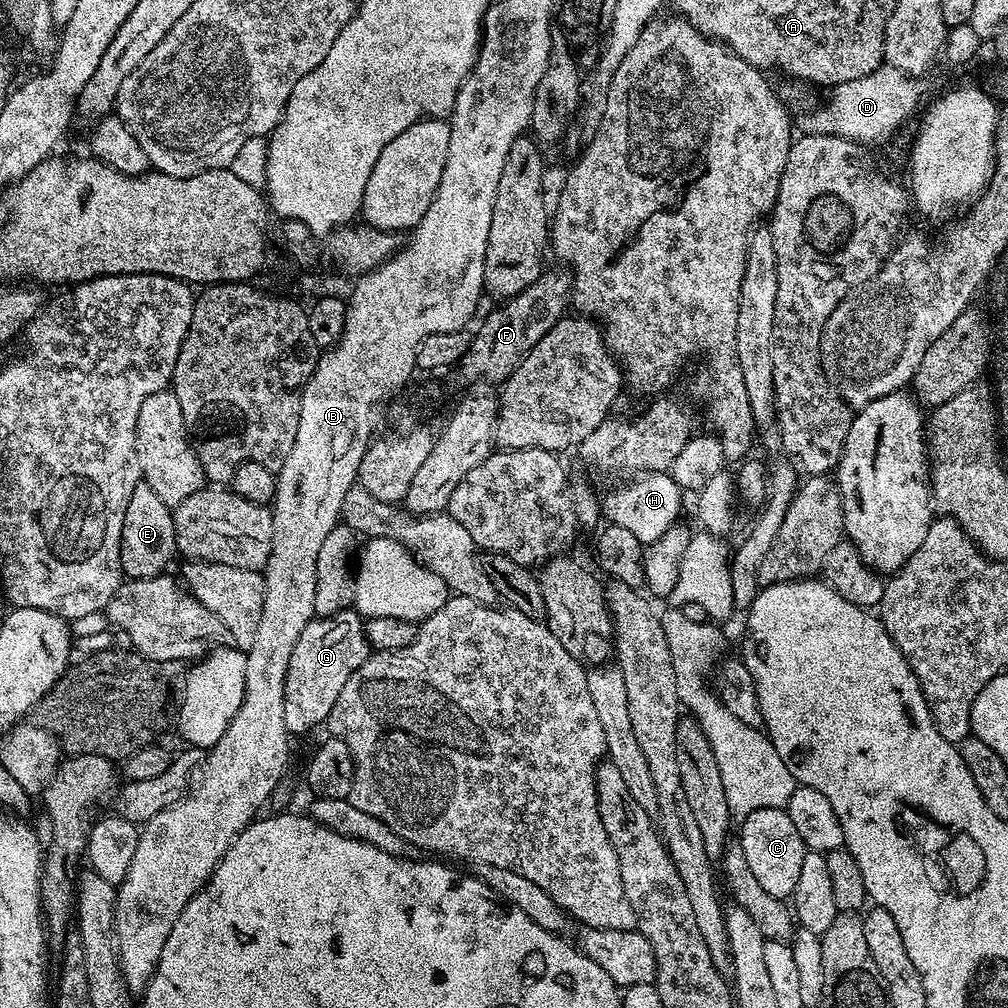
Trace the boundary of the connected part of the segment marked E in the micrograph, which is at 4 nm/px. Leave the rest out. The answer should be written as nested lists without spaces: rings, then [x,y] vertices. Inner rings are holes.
[[[141,483],[134,486],[130,502],[126,502],[126,518],[122,518],[120,561],[125,577],[130,580],[151,580],[159,577],[164,566],[177,555],[174,534],[173,509],[150,486]]]

